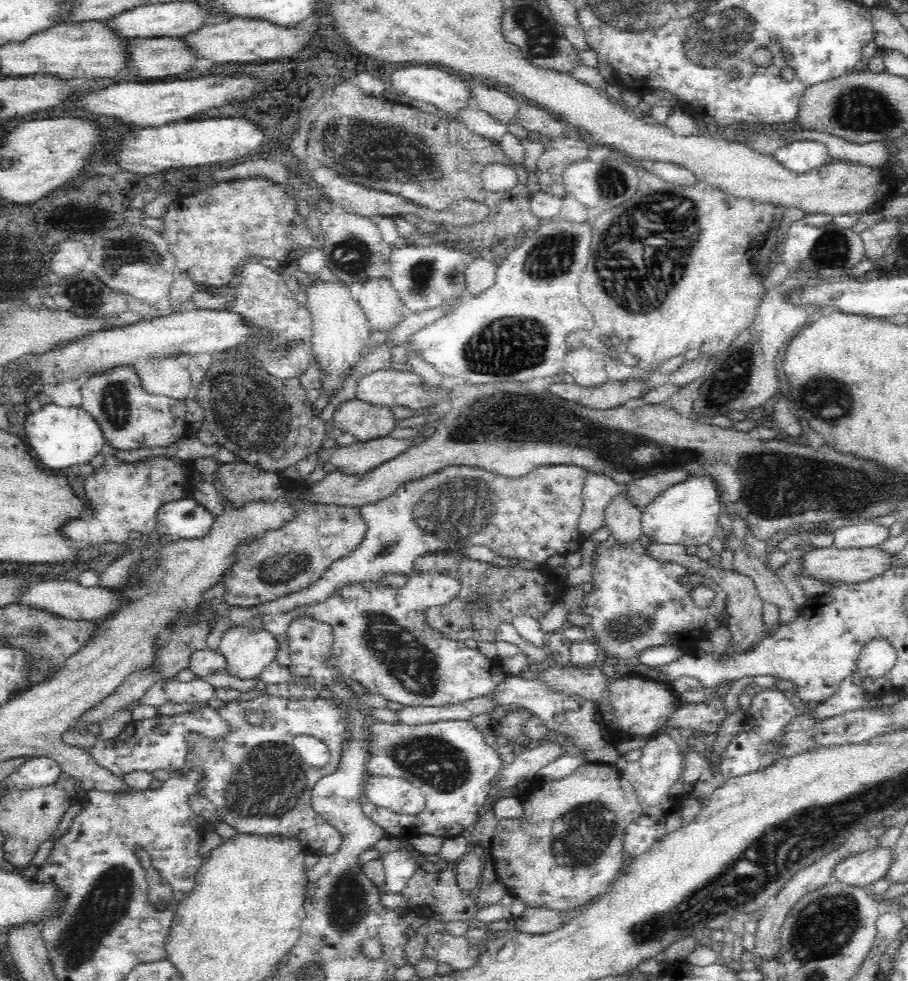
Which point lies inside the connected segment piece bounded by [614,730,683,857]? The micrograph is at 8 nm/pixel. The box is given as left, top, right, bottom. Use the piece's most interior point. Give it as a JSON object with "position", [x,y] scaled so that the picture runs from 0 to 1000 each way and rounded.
{"position":[717,791]}

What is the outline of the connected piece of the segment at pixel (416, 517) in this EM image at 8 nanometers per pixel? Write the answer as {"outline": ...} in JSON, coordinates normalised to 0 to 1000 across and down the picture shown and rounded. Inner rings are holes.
{"outline":[[[615,473],[588,476],[581,483],[568,487],[537,481],[533,478],[512,475],[494,475],[467,487],[444,493],[436,502],[421,510],[398,516],[398,523],[405,535],[399,555],[390,562],[371,571],[335,603],[326,603],[315,610],[295,614],[280,622],[254,622],[254,637],[275,633],[280,625],[309,626],[329,617],[339,617],[358,612],[371,601],[372,595],[385,591],[417,592],[421,586],[448,586],[457,577],[457,571],[474,563],[498,561],[522,556],[536,556],[554,571],[586,571],[599,578],[610,565],[626,566],[637,563],[644,550],[637,541],[639,526],[639,502],[650,481],[639,475]]]}

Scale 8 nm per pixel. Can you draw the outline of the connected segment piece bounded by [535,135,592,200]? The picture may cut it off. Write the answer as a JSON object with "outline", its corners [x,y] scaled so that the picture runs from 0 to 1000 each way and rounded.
{"outline":[[[615,139],[600,149],[600,155],[593,161],[590,178],[595,187],[595,195],[608,198],[615,203],[622,200],[620,173],[624,168],[648,161],[649,151],[645,145],[623,139]]]}

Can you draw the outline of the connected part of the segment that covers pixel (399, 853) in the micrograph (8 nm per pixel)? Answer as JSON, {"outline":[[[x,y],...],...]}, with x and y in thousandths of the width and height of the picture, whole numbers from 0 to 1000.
{"outline":[[[435,864],[421,871],[424,903],[427,910],[438,910],[448,901],[456,887],[456,872],[453,866]]]}

